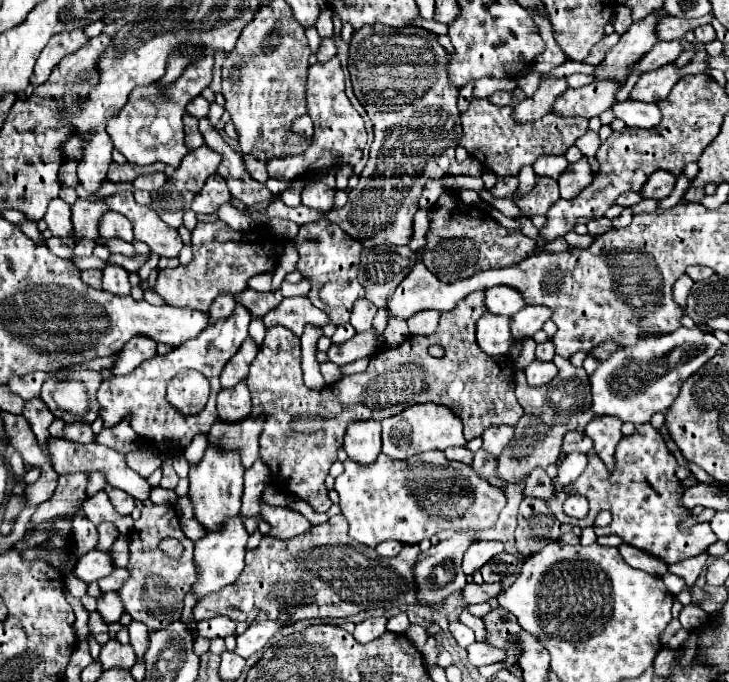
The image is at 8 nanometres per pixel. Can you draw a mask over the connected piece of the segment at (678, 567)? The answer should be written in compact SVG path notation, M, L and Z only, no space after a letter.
M701 553L701 555L695 555L691 559L685 559L685 561L669 565L669 571L675 573L675 575L679 575L679 577L683 577L687 581L687 585L693 585L697 581L697 577L701 575L707 559L709 559L709 555Z

